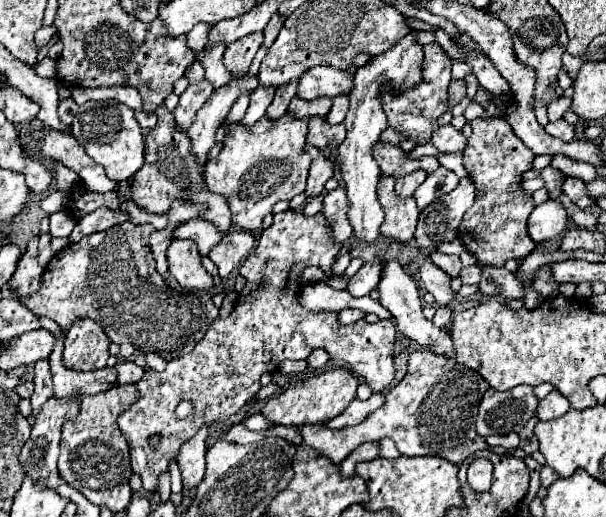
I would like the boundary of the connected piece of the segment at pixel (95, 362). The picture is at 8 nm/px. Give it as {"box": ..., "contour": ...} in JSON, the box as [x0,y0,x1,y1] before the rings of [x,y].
{"box":[63,319,109,371],"contour":[[[77,319],[65,335],[63,363],[75,371],[93,371],[107,365],[109,337],[93,319]]]}

